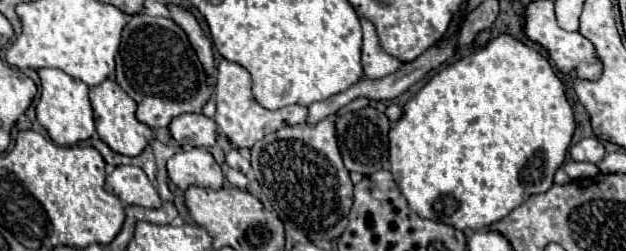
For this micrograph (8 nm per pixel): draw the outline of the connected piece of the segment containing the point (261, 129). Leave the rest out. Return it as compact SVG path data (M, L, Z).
M222 59L220 65L218 65L218 73L216 73L216 97L214 99L216 99L216 105L218 105L218 111L216 111L216 117L214 117L216 125L230 139L232 145L246 147L246 149L250 149L264 135L274 133L280 127L304 123L306 115L308 115L306 107L302 107L302 105L290 105L290 107L282 107L282 109L276 109L276 111L268 111L262 105L258 105L258 101L252 95L250 73L242 65L230 63L226 59Z

